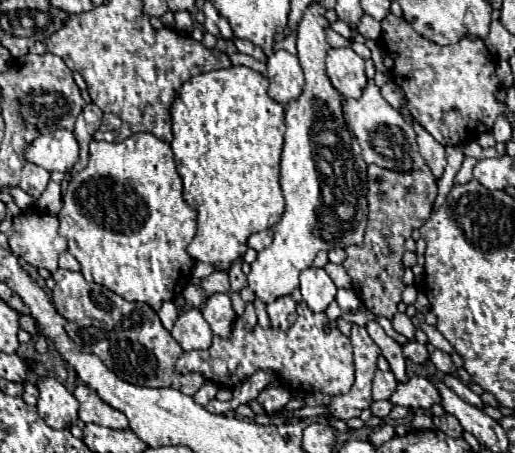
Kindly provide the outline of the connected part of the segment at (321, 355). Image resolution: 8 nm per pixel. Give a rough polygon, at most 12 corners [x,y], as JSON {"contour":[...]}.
{"contour":[[303,301],[287,331],[233,323],[229,339],[187,351],[197,371],[233,389],[257,369],[293,391],[353,385],[351,341]]}

